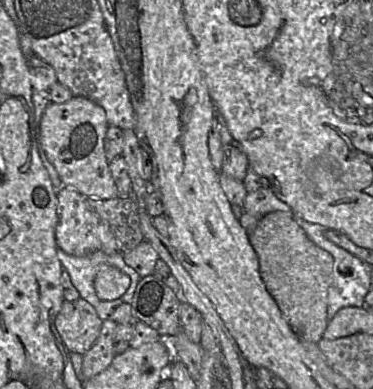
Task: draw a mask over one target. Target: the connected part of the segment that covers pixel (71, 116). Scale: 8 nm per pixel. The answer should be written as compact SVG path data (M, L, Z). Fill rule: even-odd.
M74 96L64 103L49 103L38 125L38 144L58 173L64 186L89 198L119 196L104 150L108 129L104 109L93 101Z

